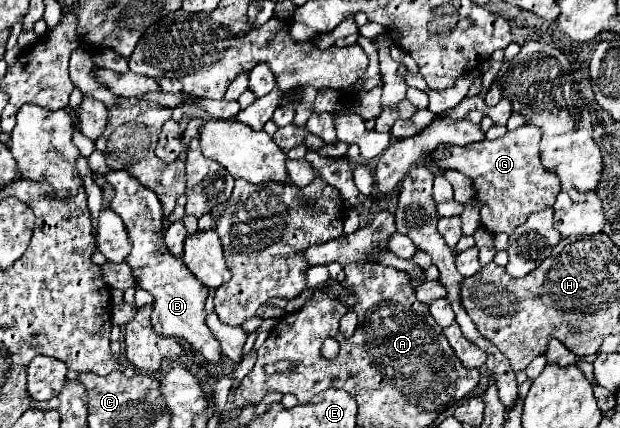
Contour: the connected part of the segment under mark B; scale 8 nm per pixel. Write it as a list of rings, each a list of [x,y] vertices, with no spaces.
[[[111,170],[103,174],[105,184],[113,188],[113,198],[109,202],[109,208],[123,218],[123,224],[129,234],[131,252],[125,258],[125,262],[131,266],[131,274],[135,276],[135,282],[139,288],[147,290],[153,300],[153,312],[151,312],[151,324],[157,334],[163,336],[175,336],[181,340],[187,340],[197,352],[205,356],[205,360],[217,364],[221,362],[221,346],[219,340],[211,334],[211,330],[205,324],[205,298],[207,288],[187,272],[187,268],[181,264],[179,258],[171,256],[165,242],[163,242],[163,222],[161,222],[161,202],[147,186],[143,186],[135,176],[131,176],[125,170]]]

